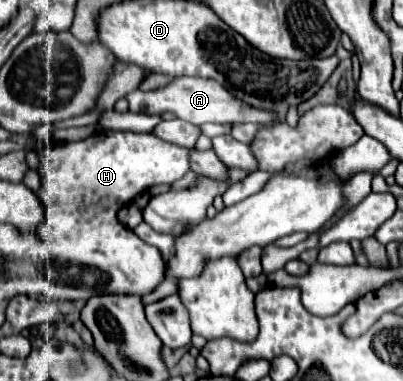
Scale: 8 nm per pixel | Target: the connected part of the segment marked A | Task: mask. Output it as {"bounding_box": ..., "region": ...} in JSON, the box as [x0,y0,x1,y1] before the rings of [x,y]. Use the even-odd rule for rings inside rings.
{"bounding_box":[127,77,283,125],"region":[[[179,77],[173,83],[169,83],[163,89],[157,91],[133,91],[127,95],[129,101],[129,111],[131,113],[147,113],[147,115],[161,115],[165,111],[175,113],[179,119],[193,123],[193,125],[203,125],[203,123],[269,123],[269,121],[283,121],[279,115],[269,115],[269,111],[253,111],[253,107],[245,107],[239,99],[233,99],[221,83],[215,79],[201,79],[201,77]]]}

